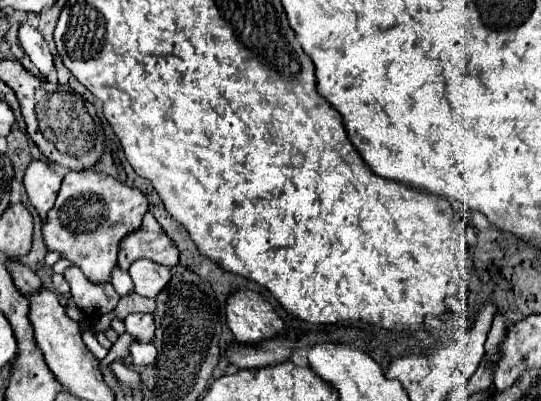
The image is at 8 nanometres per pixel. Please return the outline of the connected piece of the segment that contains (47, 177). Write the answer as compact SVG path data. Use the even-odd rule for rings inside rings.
M32 161L24 175L24 187L30 199L30 205L40 215L42 223L46 223L48 211L54 207L58 189L62 183L62 173L54 171L50 165L42 161Z

